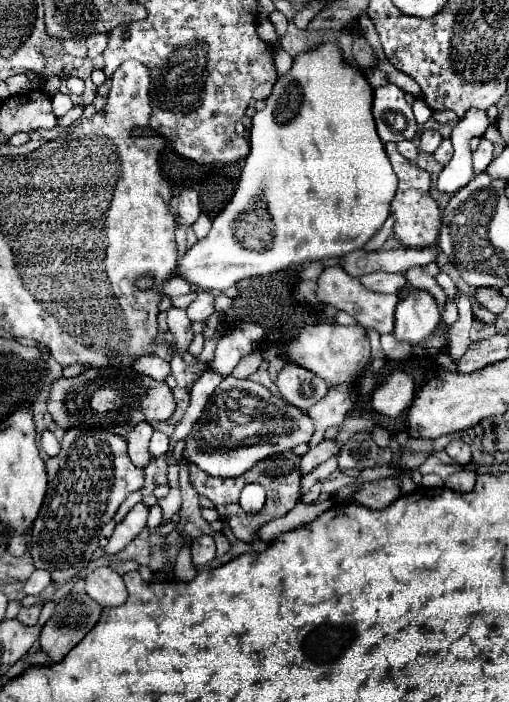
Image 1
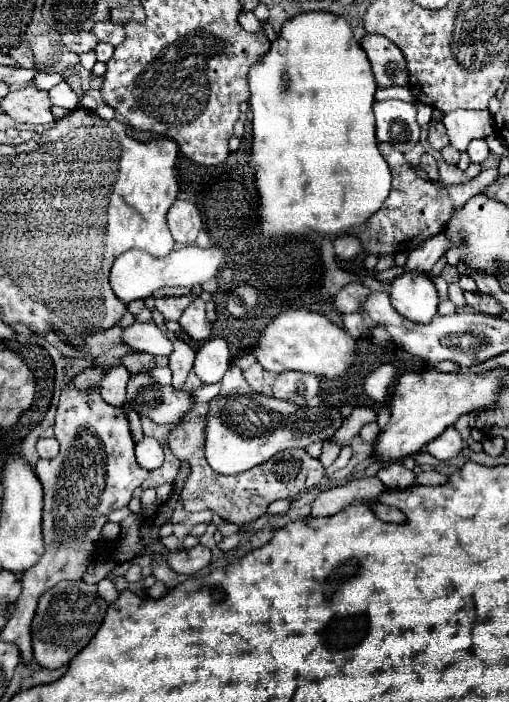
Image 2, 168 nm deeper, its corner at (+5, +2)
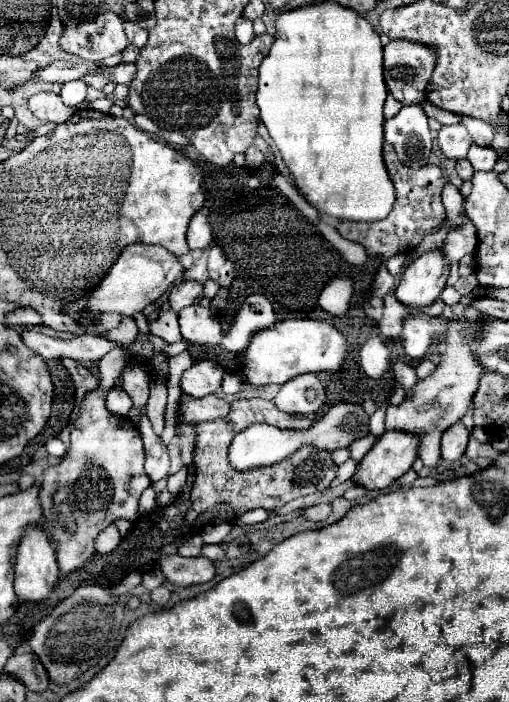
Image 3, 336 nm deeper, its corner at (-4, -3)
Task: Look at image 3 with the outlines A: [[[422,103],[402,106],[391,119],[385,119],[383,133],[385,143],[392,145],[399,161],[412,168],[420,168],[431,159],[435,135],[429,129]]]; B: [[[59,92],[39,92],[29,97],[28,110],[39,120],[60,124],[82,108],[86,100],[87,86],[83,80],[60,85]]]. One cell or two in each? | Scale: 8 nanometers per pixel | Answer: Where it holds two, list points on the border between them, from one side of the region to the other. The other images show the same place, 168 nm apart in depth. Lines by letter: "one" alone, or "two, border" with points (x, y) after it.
A: one
B: two, border (58, 93), (58, 96), (65, 104), (77, 109)

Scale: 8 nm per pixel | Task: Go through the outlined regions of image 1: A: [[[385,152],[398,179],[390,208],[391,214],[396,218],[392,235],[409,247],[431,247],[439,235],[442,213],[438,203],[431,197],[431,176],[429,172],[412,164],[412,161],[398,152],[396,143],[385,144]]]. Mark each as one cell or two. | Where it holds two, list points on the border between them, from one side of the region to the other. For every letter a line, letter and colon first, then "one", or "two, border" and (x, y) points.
A: one

